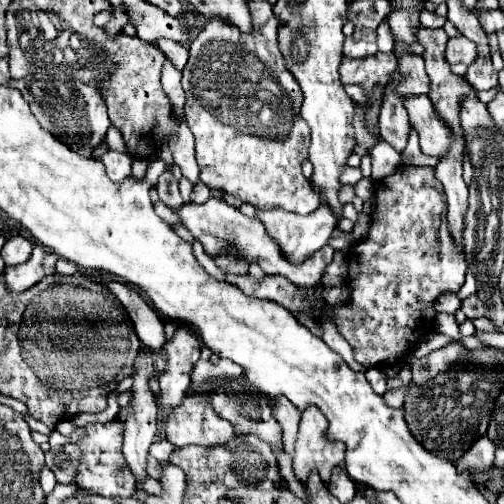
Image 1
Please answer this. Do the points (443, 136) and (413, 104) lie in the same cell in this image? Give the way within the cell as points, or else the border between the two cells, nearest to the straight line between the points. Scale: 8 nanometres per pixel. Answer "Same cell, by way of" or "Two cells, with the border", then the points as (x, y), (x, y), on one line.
Same cell, by way of (422, 125)

